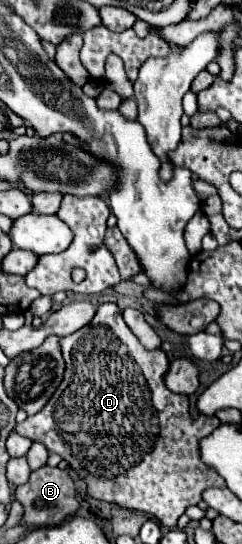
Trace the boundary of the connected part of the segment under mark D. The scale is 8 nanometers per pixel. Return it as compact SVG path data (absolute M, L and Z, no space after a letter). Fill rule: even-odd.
M102 303L102 305L98 305L96 315L92 317L92 321L86 327L82 327L80 331L76 331L76 333L72 333L68 337L62 337L60 339L60 347L62 347L62 357L64 357L64 363L66 363L66 371L64 371L64 379L62 379L60 387L56 389L56 393L50 397L50 401L44 405L44 409L38 415L32 415L26 421L16 425L16 433L24 435L24 437L28 437L32 441L40 441L50 453L58 453L78 473L78 477L86 481L86 485L88 485L86 491L88 491L90 497L100 499L100 501L108 501L108 503L116 503L116 505L126 507L126 509L152 513L164 527L166 525L176 527L176 521L184 513L184 509L188 505L198 505L200 503L200 495L202 495L204 489L208 489L208 487L220 487L220 489L226 487L224 479L220 479L220 475L216 471L212 471L210 467L200 463L200 455L198 455L200 439L210 435L220 425L220 421L216 417L206 417L206 415L198 415L198 421L192 419L192 415L190 415L190 401L184 395L176 395L176 393L172 393L172 391L168 391L164 387L162 375L164 375L164 371L168 371L168 357L160 349L148 351L148 349L144 349L140 345L140 341L134 337L134 333L124 323L122 311L118 309L116 303Z

